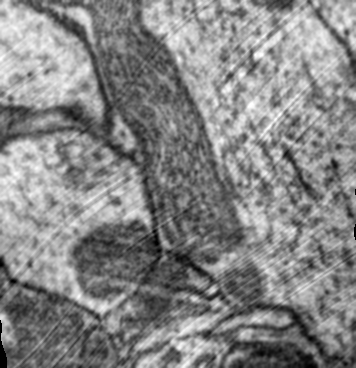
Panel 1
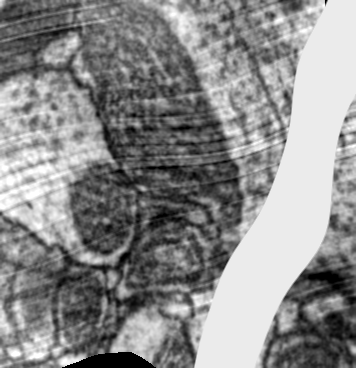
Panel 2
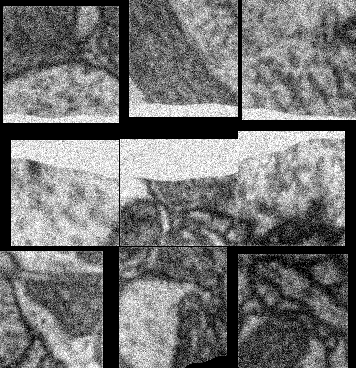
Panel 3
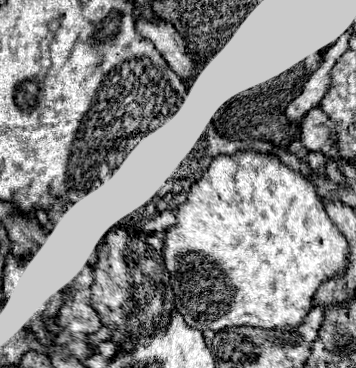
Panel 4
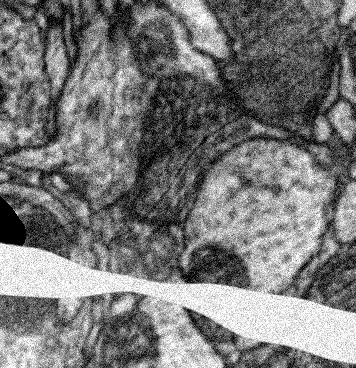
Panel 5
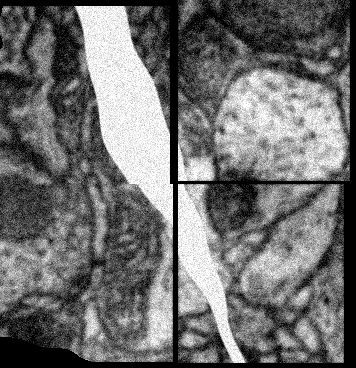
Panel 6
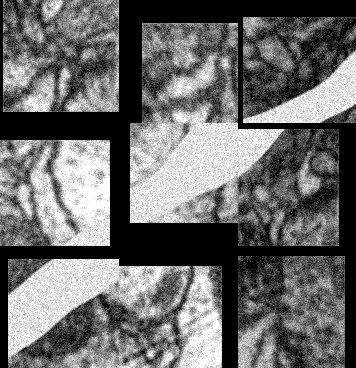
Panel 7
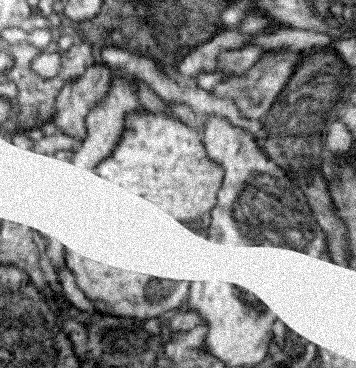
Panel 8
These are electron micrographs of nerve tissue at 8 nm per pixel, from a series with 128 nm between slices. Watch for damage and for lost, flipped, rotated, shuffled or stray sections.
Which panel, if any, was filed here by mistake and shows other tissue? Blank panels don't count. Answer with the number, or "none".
none

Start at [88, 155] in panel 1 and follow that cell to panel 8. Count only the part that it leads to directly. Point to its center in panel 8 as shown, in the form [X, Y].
[165, 192]

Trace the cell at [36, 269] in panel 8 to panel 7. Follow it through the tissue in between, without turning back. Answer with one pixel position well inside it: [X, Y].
[1, 179]

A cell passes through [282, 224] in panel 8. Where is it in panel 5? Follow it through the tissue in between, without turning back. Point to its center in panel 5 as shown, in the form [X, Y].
[151, 366]

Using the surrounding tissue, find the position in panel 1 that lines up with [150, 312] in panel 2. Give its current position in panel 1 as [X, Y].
[163, 348]

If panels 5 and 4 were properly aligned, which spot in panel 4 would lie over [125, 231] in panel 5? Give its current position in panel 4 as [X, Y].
[70, 193]

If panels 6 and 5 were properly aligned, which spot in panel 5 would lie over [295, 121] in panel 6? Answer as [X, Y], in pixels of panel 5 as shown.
[266, 194]

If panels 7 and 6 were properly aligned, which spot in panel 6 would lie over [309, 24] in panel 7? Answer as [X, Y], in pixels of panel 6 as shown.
[68, 10]

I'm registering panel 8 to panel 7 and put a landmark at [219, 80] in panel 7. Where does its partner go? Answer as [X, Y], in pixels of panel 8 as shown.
[223, 69]

